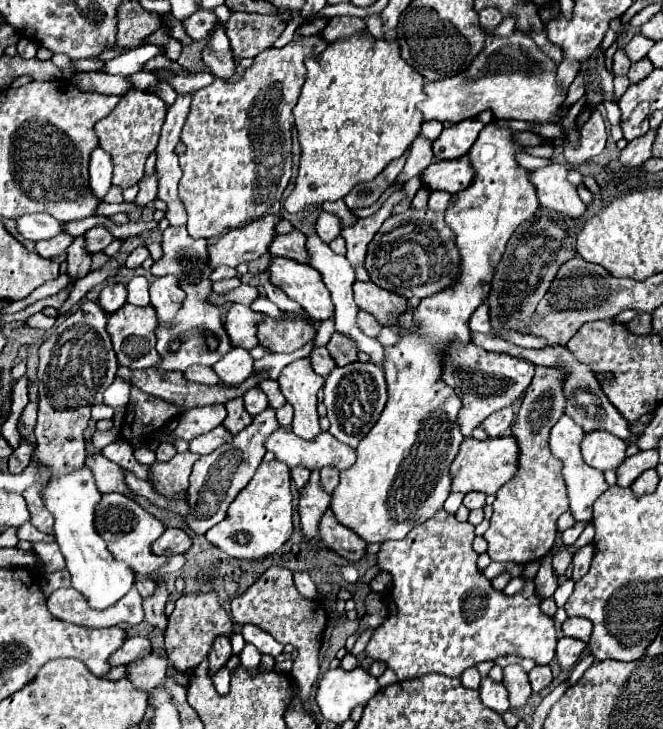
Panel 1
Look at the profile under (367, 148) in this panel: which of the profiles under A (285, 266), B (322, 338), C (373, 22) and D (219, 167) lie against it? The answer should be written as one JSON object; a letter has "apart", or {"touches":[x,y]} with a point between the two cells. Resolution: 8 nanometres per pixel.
{"A":"apart","B":"apart","C":{"touches":[373,35]},"D":{"touches":[303,82]}}

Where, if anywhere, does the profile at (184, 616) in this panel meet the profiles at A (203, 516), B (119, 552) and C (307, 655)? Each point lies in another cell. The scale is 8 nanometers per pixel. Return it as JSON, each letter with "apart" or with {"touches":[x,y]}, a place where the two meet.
{"A":"apart","B":"apart","C":{"touches":[230,617]}}

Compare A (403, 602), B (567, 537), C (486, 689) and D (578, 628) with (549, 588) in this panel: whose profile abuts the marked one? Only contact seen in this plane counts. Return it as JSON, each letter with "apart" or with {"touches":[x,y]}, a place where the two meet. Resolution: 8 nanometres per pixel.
{"A":{"touches":[534,590]},"B":"apart","C":"apart","D":"apart"}

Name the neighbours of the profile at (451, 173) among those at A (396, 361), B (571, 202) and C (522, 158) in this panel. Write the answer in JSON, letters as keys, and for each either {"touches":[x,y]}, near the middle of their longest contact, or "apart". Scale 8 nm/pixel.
{"A":{"touches":[474,174]},"B":"apart","C":"apart"}

